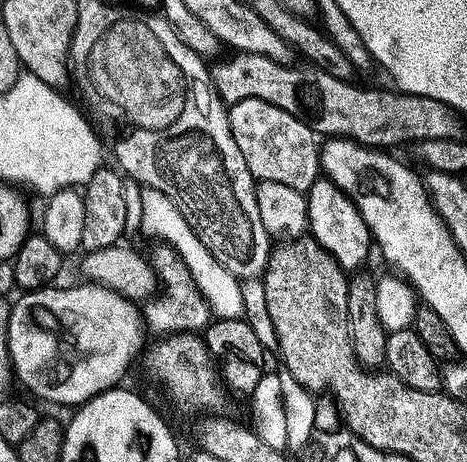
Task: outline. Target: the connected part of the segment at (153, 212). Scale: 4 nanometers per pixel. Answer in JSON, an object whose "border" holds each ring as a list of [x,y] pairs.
{"border":[[[152,188],[146,189],[143,196],[143,228],[155,240],[160,240],[163,246],[178,256],[191,275],[191,280],[199,288],[211,308],[211,315],[215,320],[241,320],[246,314],[245,298],[242,297],[243,284],[209,250],[205,250],[205,242],[197,238],[193,226],[185,222],[185,214],[177,210],[177,206],[165,194]]]}

